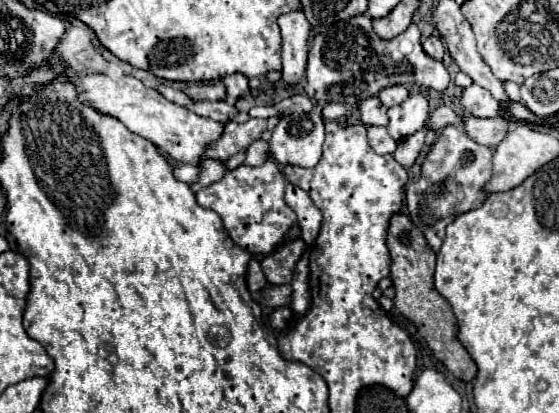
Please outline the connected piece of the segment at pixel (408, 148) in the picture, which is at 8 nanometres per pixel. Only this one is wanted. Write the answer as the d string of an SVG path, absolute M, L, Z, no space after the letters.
M424 124L424 128L420 128L416 134L404 138L398 142L398 148L394 152L394 158L404 166L404 168L410 168L416 160L416 156L420 154L422 146L424 146L424 138L426 138L426 132L428 132L428 124Z

